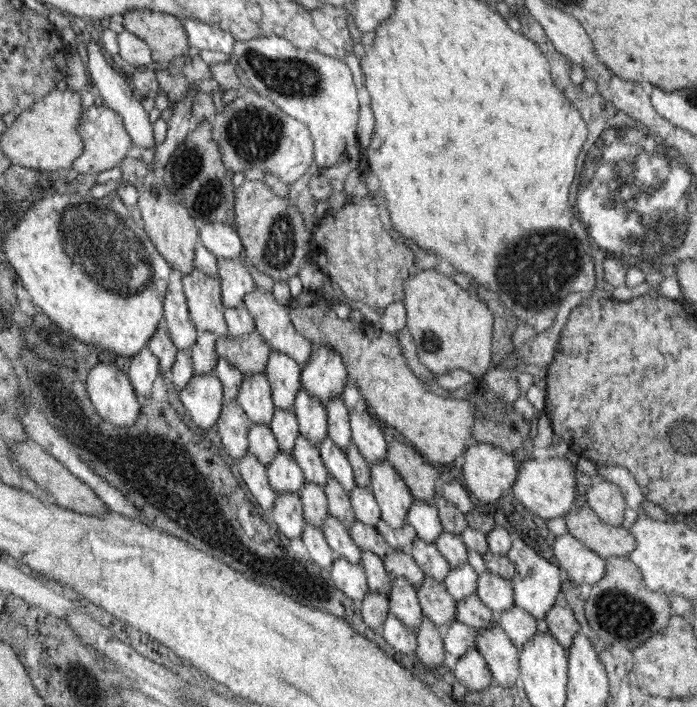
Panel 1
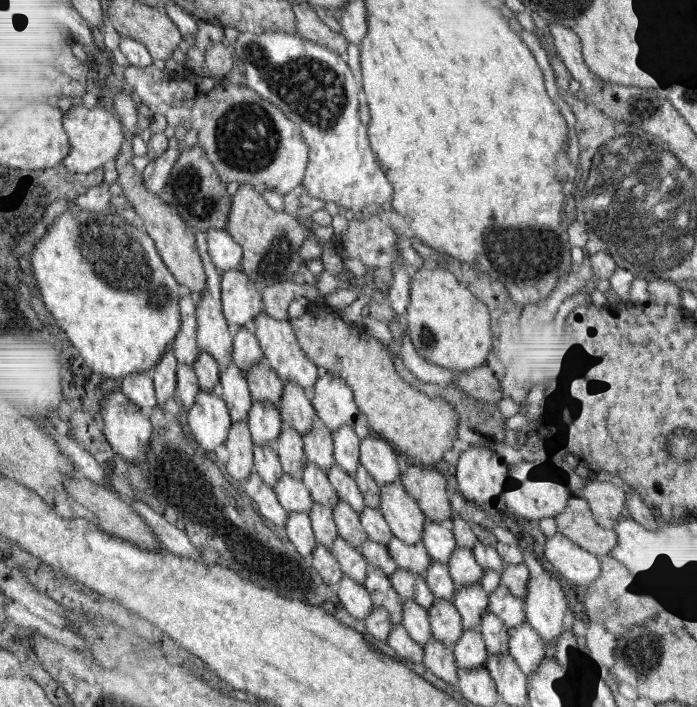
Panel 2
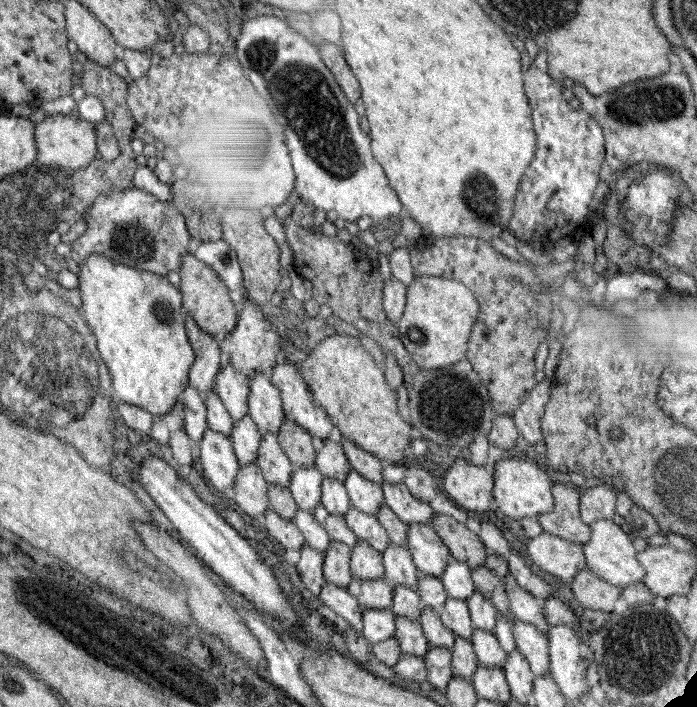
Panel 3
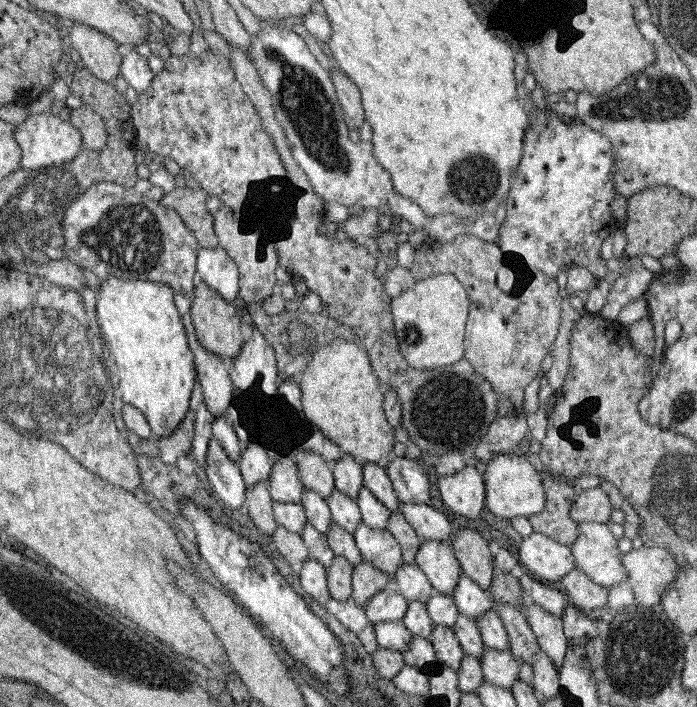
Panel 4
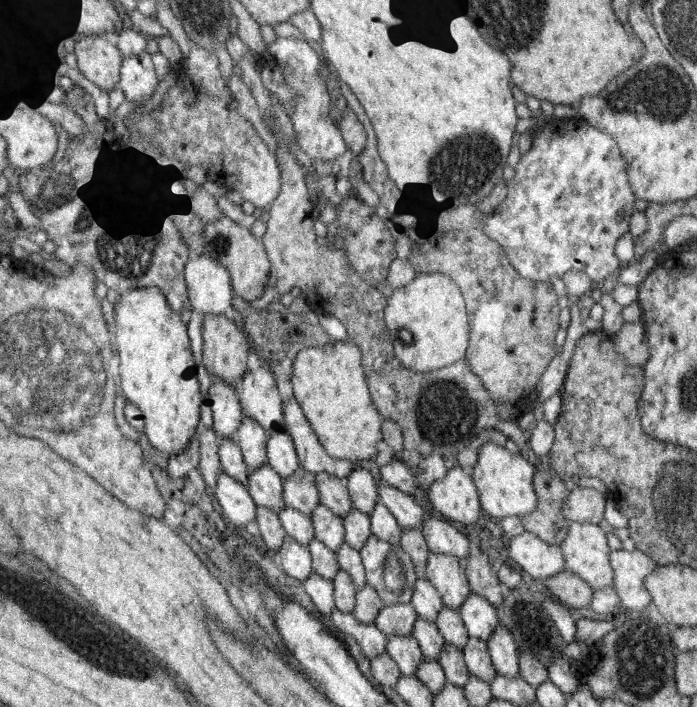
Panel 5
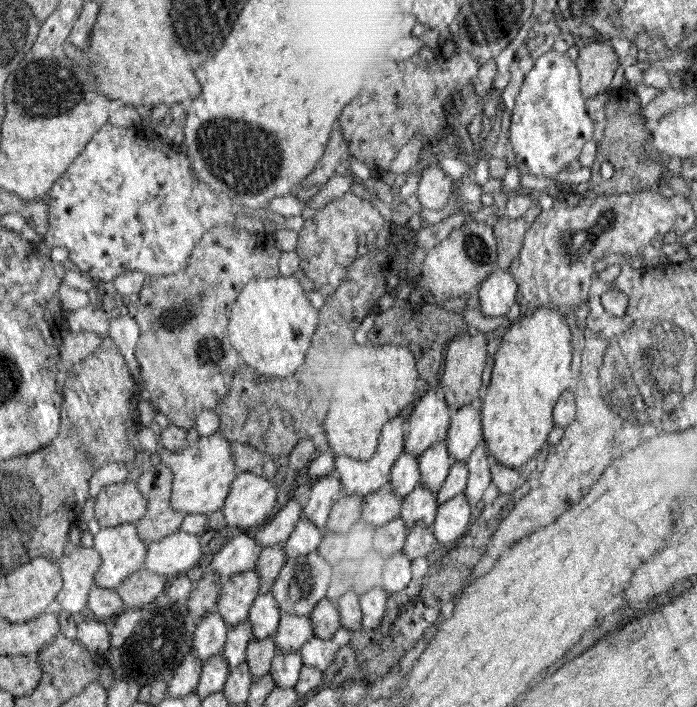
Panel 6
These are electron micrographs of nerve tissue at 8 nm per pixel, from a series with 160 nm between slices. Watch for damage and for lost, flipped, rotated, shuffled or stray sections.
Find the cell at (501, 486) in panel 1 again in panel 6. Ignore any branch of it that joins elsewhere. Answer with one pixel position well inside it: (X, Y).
(250, 499)

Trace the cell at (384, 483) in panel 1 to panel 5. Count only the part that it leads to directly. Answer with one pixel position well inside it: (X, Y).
(447, 573)

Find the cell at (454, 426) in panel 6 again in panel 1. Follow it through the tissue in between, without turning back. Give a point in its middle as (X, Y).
(177, 319)

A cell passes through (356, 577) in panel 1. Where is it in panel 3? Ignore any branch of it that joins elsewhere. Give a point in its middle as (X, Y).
(379, 624)

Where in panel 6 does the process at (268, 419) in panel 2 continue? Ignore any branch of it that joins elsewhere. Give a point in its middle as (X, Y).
(382, 506)

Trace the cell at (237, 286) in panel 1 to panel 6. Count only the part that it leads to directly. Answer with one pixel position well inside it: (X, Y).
(428, 425)

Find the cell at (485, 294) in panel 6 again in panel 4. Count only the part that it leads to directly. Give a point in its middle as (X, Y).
(214, 266)

